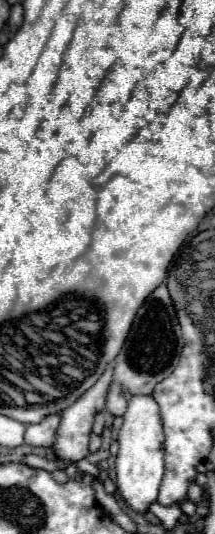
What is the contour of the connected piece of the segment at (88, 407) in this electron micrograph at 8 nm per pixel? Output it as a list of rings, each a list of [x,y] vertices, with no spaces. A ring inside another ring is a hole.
[[[109,365],[103,371],[103,375],[97,379],[97,383],[89,387],[73,405],[69,405],[63,411],[57,439],[53,443],[55,455],[61,461],[73,463],[83,459],[89,453],[87,443],[89,443],[93,417],[105,407],[105,397],[107,397],[109,385],[113,383],[111,377],[113,377],[113,367]]]

